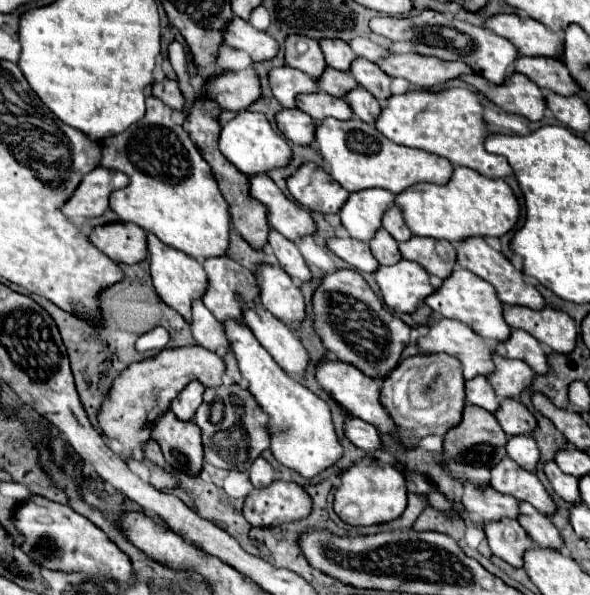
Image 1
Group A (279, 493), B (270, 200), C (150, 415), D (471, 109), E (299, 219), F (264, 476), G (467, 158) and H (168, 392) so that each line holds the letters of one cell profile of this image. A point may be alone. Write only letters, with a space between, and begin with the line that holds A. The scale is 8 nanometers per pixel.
A
B E
C H
D G
F

